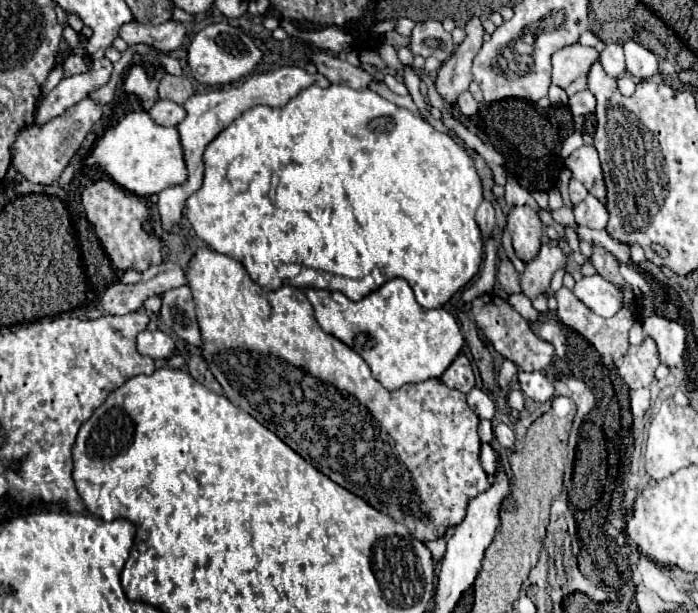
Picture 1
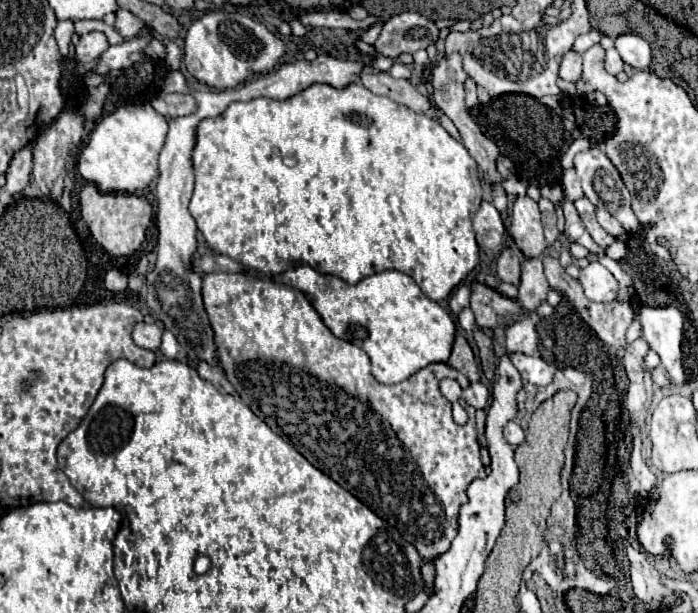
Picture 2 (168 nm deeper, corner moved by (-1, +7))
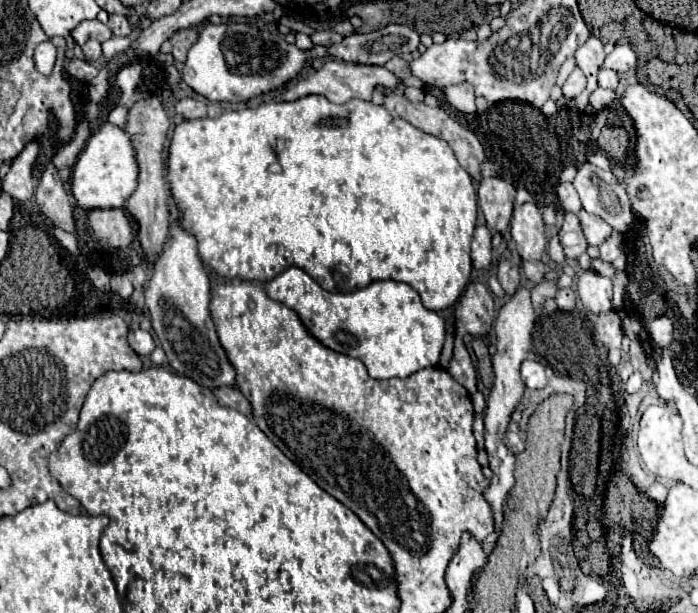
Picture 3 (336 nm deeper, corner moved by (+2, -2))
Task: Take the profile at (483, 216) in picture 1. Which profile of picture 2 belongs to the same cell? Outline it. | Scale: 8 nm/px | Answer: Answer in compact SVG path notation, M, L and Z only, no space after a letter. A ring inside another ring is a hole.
M482 202L480 210L474 216L474 232L478 246L486 252L490 260L494 260L500 254L502 236L504 236L504 224L494 204Z

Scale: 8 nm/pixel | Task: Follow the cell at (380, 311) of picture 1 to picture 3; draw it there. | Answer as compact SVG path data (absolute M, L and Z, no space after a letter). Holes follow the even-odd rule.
M287 267L265 283L273 301L291 307L305 329L325 347L361 359L373 379L409 377L419 369L439 363L445 341L445 321L423 307L417 291L397 281L373 281L353 293L329 293L303 269Z

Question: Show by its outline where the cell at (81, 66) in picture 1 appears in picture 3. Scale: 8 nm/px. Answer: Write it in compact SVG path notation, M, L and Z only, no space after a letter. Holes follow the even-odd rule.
M89 39L85 45L83 45L83 53L87 55L89 61L97 61L101 57L101 43L95 41L95 39Z

